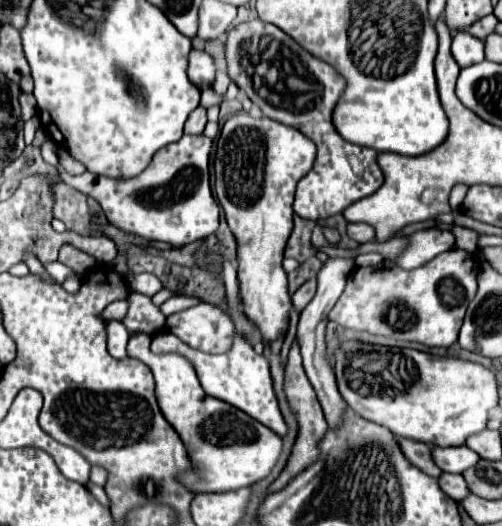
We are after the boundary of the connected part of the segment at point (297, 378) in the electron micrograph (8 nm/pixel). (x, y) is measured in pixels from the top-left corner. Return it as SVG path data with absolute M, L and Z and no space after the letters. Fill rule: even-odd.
M293 340L291 350L289 350L289 362L287 362L287 368L285 368L285 386L283 386L283 390L285 390L285 398L289 402L289 408L295 414L299 430L297 430L297 438L295 438L295 444L293 444L291 456L289 456L289 460L285 464L283 472L279 474L279 478L269 486L269 490L267 490L269 494L283 490L283 486L287 486L287 482L291 482L291 478L295 478L297 474L301 474L307 466L311 466L311 462L319 460L319 442L323 440L323 434L327 432L327 422L325 422L323 410L321 410L319 400L315 396L315 390L309 384L309 380L305 376L305 370L301 366L301 354L299 354L297 340Z

